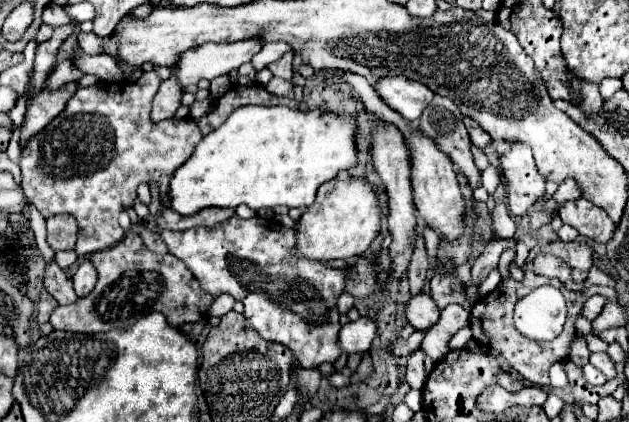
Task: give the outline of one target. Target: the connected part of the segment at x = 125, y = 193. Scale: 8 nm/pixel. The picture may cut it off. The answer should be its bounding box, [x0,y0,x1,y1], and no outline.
[20,72,202,254]

